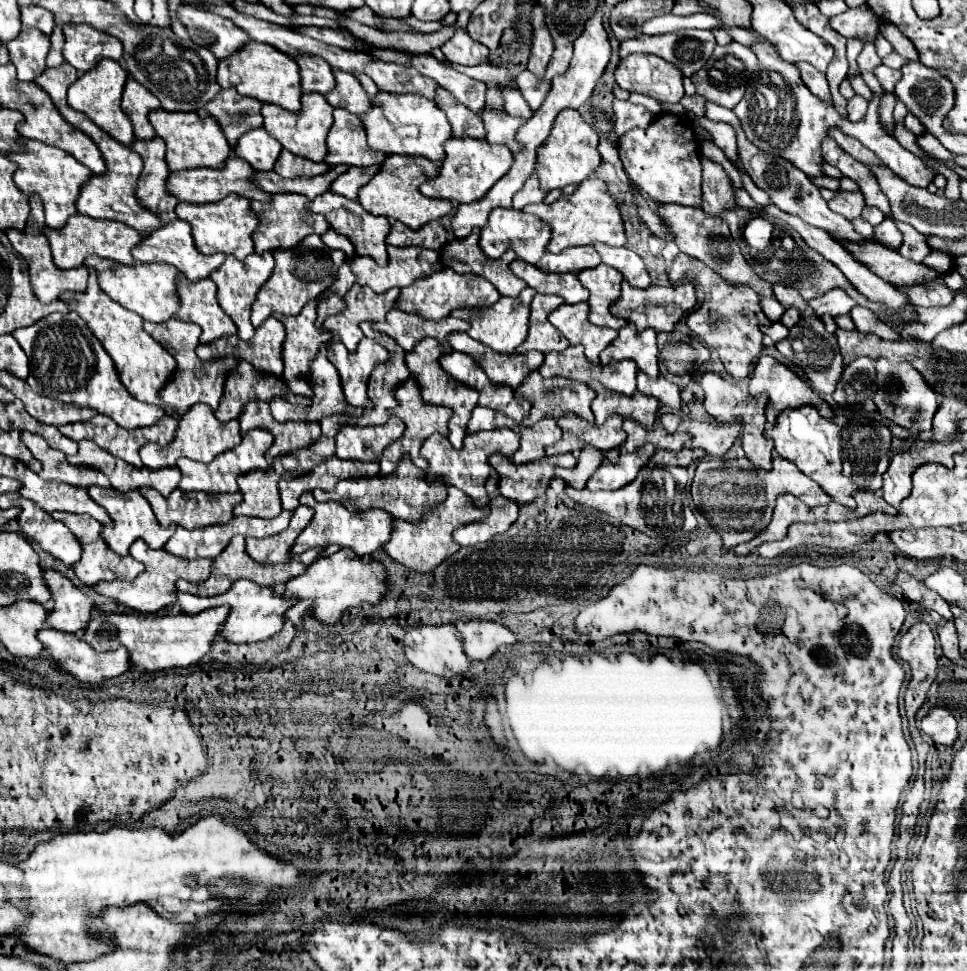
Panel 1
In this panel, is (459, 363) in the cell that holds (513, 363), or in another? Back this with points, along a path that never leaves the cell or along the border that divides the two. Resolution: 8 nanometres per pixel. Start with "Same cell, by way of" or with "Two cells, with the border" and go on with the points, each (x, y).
Two cells, with the border (453, 351), (466, 353), (469, 354), (469, 357), (473, 357), (473, 361), (476, 361), (477, 365), (481, 366), (481, 369), (488, 375), (488, 378)

